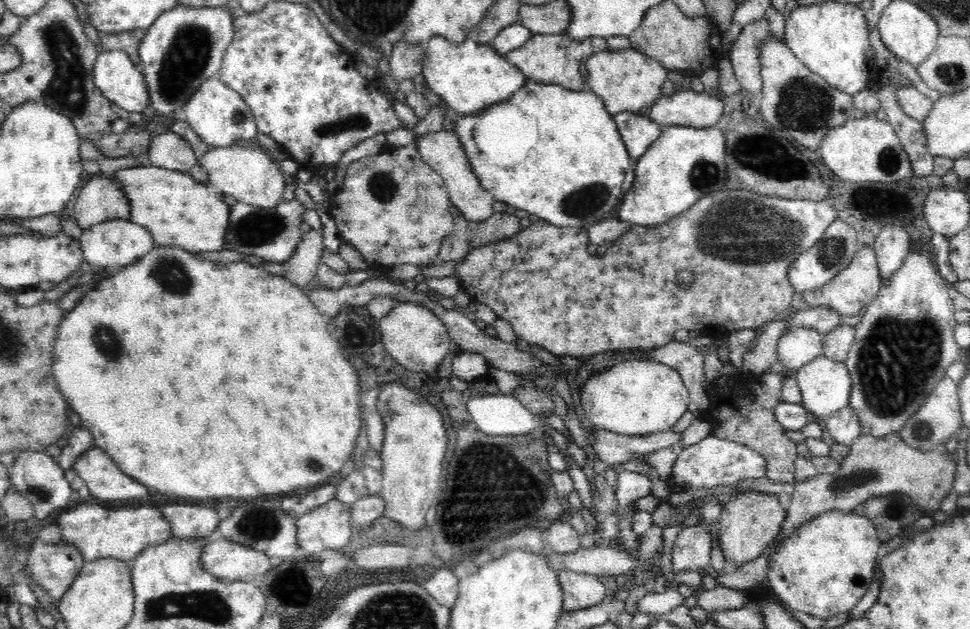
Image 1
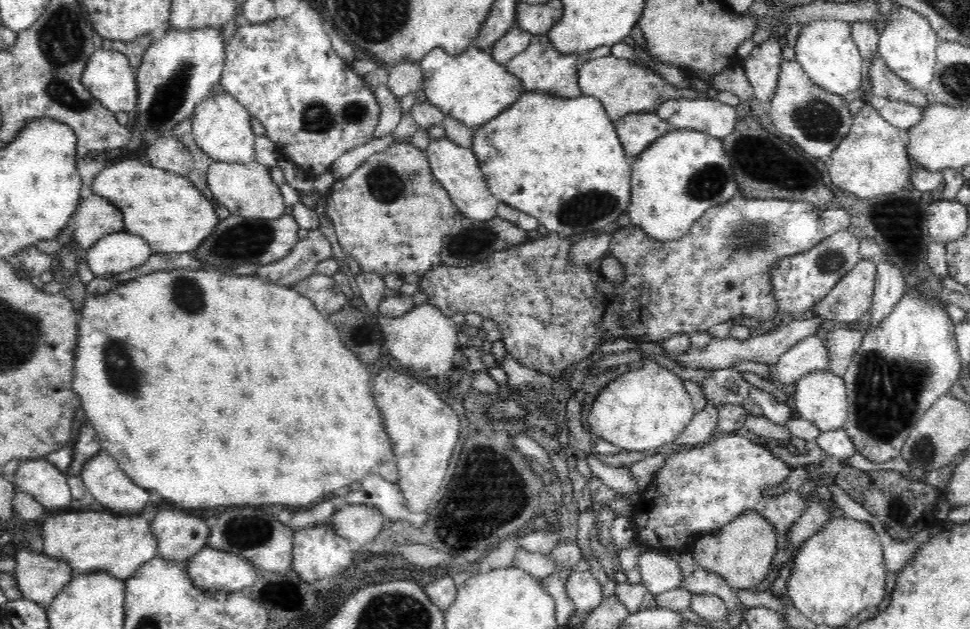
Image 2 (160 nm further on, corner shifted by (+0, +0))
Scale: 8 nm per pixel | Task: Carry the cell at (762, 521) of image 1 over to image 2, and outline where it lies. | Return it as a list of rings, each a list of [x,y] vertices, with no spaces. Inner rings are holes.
[[[746,510],[730,524],[717,529],[713,535],[697,539],[692,550],[695,564],[706,572],[715,572],[725,580],[728,587],[738,590],[750,590],[762,582],[770,572],[772,556],[778,550],[775,528],[755,510]]]

